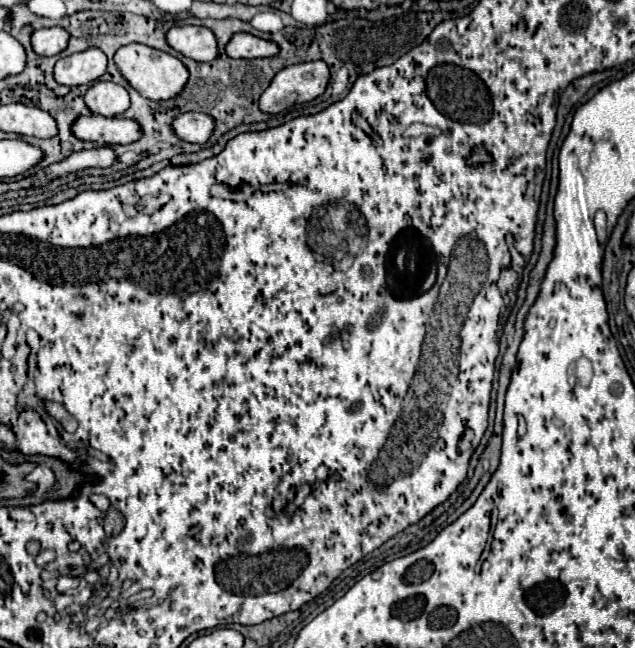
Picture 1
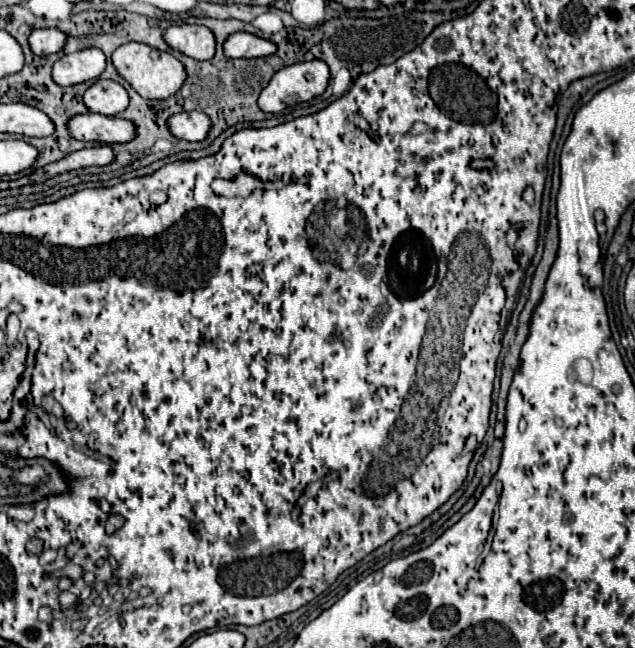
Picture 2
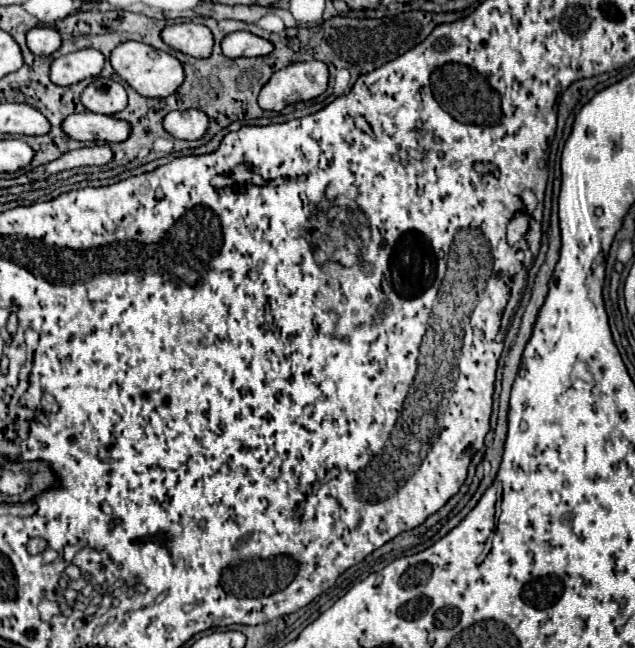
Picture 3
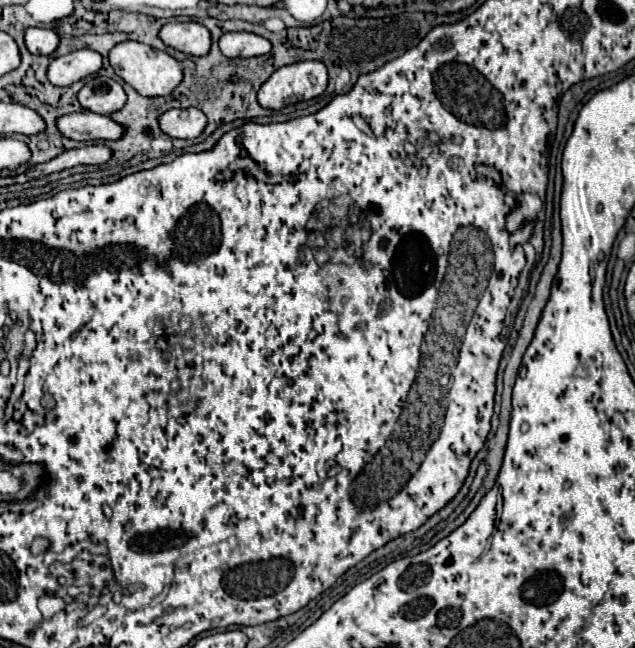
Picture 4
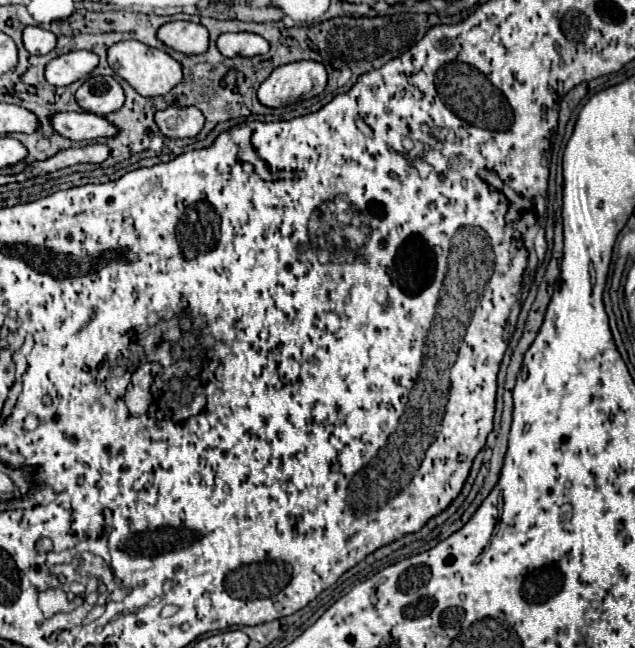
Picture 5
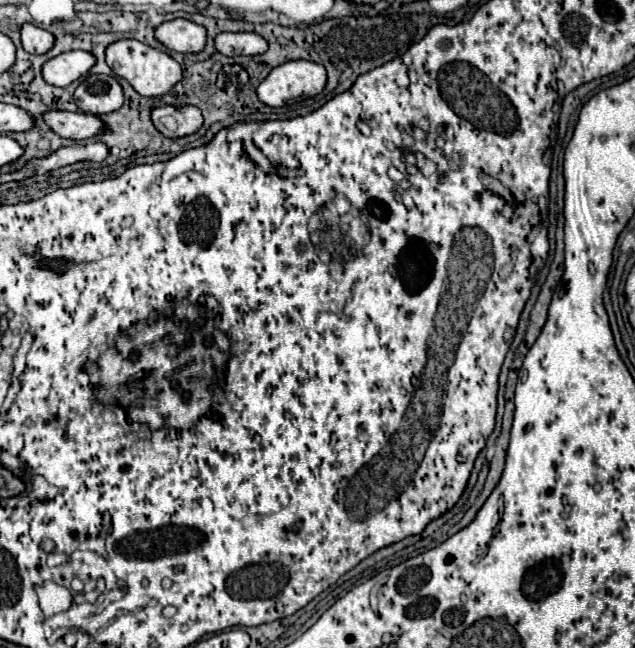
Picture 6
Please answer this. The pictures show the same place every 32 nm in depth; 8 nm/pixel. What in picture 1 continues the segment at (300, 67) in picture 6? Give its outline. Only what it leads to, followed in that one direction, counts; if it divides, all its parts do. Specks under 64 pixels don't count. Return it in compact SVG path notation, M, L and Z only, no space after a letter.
M322 60L282 68L260 96L260 110L266 114L278 114L292 104L310 102L324 94L328 78L330 70Z

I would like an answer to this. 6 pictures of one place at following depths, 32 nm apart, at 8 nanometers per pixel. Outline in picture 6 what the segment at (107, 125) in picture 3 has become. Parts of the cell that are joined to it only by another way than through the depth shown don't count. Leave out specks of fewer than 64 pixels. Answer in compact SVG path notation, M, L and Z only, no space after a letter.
M48 112L44 120L48 120L48 126L58 136L70 140L86 140L106 132L106 124L98 116L86 112Z

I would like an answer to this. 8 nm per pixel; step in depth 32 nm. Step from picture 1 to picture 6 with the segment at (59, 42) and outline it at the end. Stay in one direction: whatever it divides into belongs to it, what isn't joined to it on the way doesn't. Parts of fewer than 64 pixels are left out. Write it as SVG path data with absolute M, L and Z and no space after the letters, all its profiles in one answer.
M32 24L22 26L22 46L26 52L46 54L54 46L54 42L56 42L56 38L48 30L32 26Z

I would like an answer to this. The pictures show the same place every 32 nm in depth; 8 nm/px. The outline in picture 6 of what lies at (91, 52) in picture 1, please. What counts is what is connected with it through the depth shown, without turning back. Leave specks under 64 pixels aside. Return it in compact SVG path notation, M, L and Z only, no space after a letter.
M84 50L64 52L52 60L48 60L42 68L44 80L52 86L68 86L74 80L86 76L90 68L96 64L96 56Z

